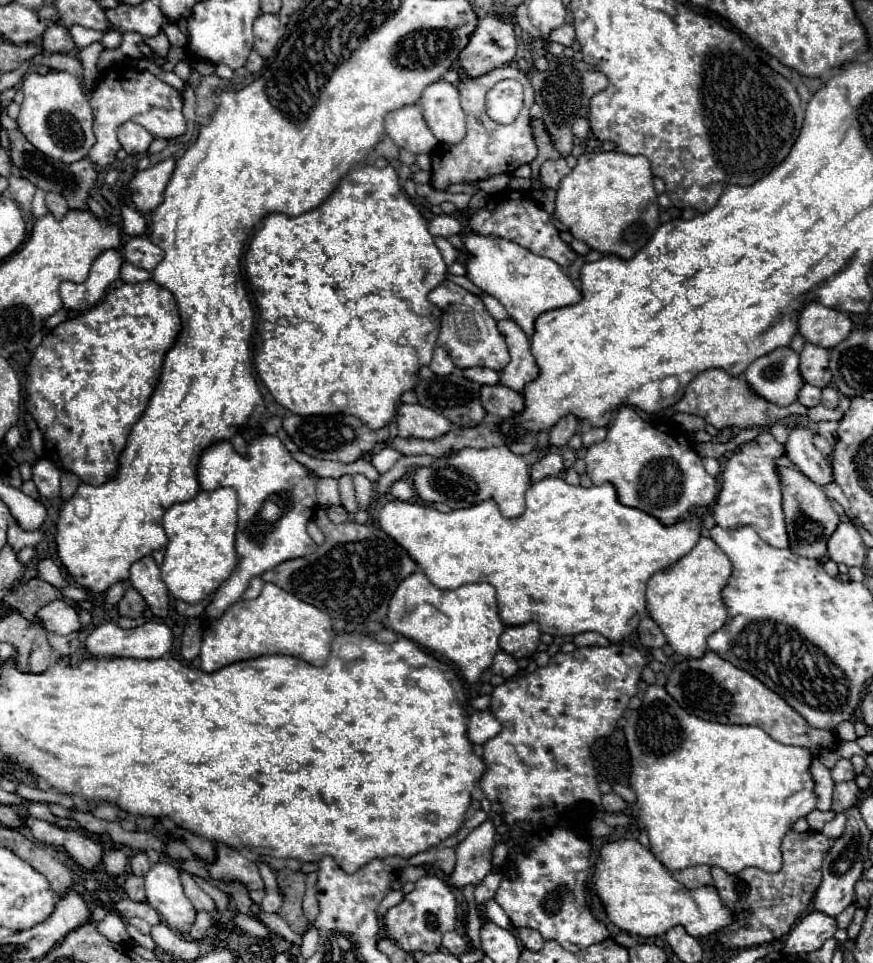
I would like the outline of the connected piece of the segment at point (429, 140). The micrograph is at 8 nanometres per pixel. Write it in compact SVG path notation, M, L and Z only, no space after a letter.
M419 105L391 111L385 117L385 133L393 139L395 145L413 153L431 153L439 143L429 131Z

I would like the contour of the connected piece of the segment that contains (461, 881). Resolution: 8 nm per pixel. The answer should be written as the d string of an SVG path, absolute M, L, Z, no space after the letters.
M485 821L477 829L473 829L465 841L461 841L455 847L457 865L449 883L459 889L469 883L479 885L479 881L487 873L495 871L491 863L493 847L495 847L495 827L491 821Z

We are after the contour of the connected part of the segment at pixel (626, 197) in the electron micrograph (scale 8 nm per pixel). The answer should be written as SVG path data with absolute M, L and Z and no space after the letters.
M619 151L585 153L575 169L563 177L557 189L555 217L573 233L601 253L631 259L643 249L659 227L659 203L647 157Z

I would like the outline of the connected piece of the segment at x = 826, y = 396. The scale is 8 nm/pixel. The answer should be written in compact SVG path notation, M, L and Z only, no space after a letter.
M825 387L823 389L823 397L821 397L821 403L829 409L835 409L839 405L839 393L833 389L833 387Z

